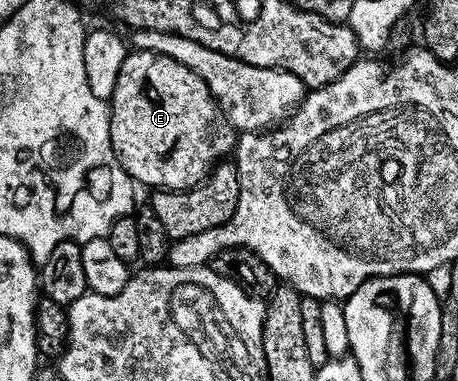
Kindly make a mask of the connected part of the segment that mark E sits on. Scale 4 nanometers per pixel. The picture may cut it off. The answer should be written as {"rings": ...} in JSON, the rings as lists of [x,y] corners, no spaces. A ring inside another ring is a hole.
{"rings":[[[127,51],[108,107],[110,141],[117,163],[130,175],[131,180],[139,185],[151,184],[149,187],[154,190],[196,187],[209,176],[215,164],[225,161],[236,147],[235,128],[226,120],[225,113],[214,99],[204,78],[170,57],[154,52]]]}

